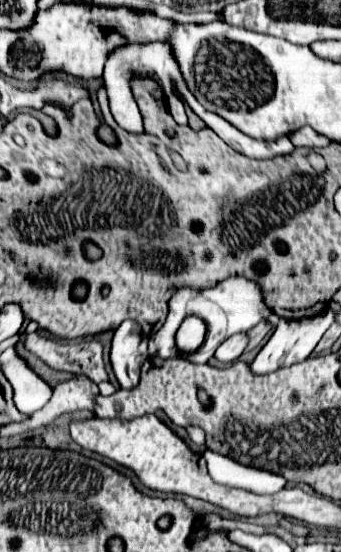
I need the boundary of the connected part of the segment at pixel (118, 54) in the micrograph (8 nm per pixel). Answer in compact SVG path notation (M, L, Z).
M149 43L149 45L127 45L123 49L117 49L105 67L105 91L109 95L109 107L113 111L113 117L117 125L129 133L141 133L143 131L143 119L139 113L139 107L135 103L135 97L131 93L131 79L133 77L153 77L157 83L161 83L161 89L165 95L173 93L173 55L167 43Z

